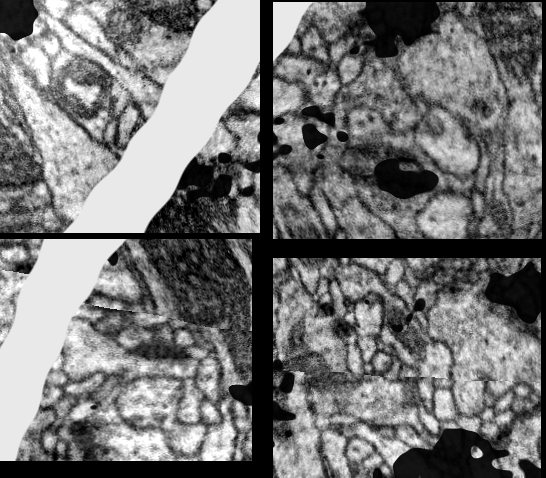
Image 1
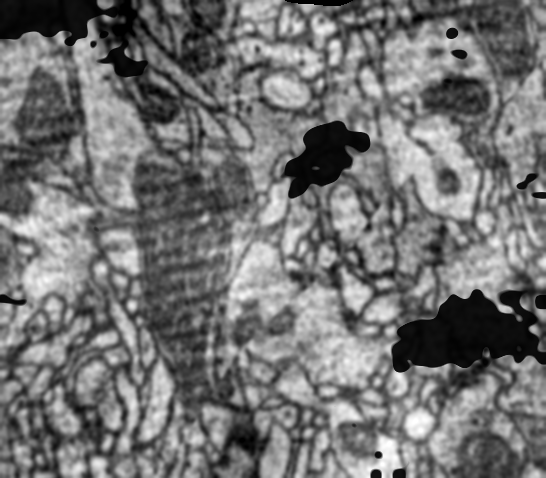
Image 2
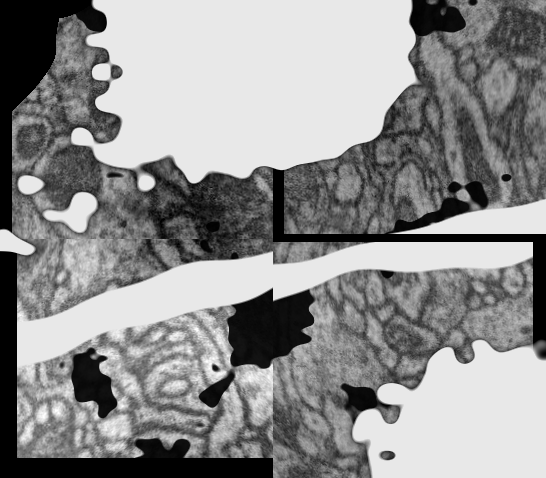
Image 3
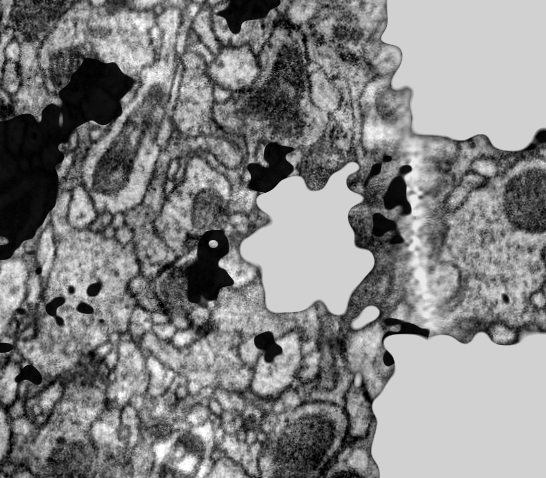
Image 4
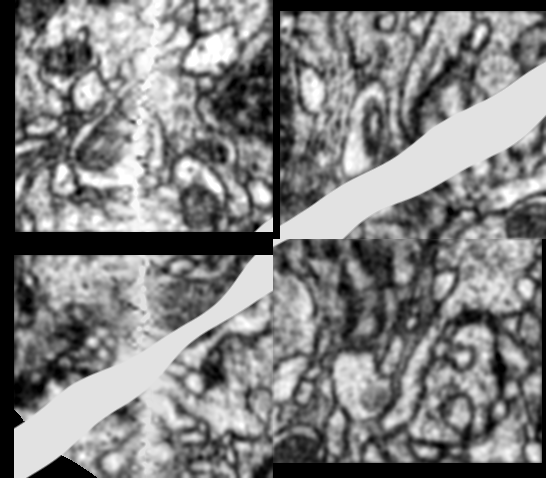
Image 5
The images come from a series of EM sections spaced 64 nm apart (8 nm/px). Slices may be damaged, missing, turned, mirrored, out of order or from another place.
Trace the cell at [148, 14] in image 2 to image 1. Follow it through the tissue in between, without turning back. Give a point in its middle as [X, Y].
[82, 22]

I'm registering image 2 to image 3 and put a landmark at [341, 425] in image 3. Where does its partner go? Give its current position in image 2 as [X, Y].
[281, 367]

